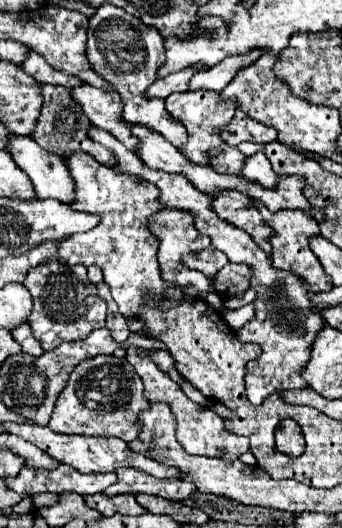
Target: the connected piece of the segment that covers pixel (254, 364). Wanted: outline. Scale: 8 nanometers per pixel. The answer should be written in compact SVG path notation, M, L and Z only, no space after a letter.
M91 127L89 135L91 135L93 141L97 141L97 143L109 147L111 151L115 151L117 161L119 161L113 167L115 171L131 173L131 175L137 175L137 177L153 183L159 189L159 193L161 193L159 199L161 199L161 203L165 207L191 211L195 215L195 221L197 221L197 231L201 235L207 235L215 249L223 251L229 257L231 263L245 263L245 265L251 267L251 271L253 271L253 275L251 275L251 289L255 289L255 293L257 293L257 297L253 301L255 303L255 319L251 319L251 323L247 323L247 327L241 327L237 331L237 337L241 341L249 341L249 343L261 345L263 353L261 353L259 359L247 363L247 371L245 371L247 399L253 405L261 405L275 391L307 387L307 383L301 377L303 375L303 367L309 361L311 343L315 341L315 335L325 327L323 317L319 313L315 313L315 309L311 307L307 283L303 283L303 279L299 279L295 273L281 271L281 269L275 271L275 267L271 267L271 259L263 253L263 249L259 249L253 243L251 235L245 233L245 231L235 229L225 219L219 219L215 215L215 211L211 211L211 199L213 197L197 191L187 177L149 169L133 151L129 151L123 143L119 143L107 131Z

